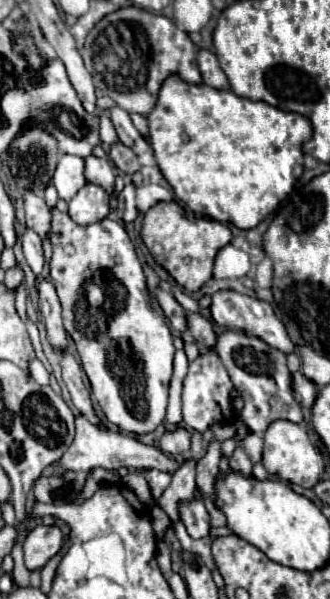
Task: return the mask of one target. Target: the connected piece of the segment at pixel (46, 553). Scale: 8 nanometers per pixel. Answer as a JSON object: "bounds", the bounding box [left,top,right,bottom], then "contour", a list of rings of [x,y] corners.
{"bounds":[23,525,63,571],"contour":[[[39,525],[31,529],[23,543],[25,567],[29,571],[41,571],[47,565],[47,561],[61,551],[61,545],[63,545],[63,535],[59,527]]]}

